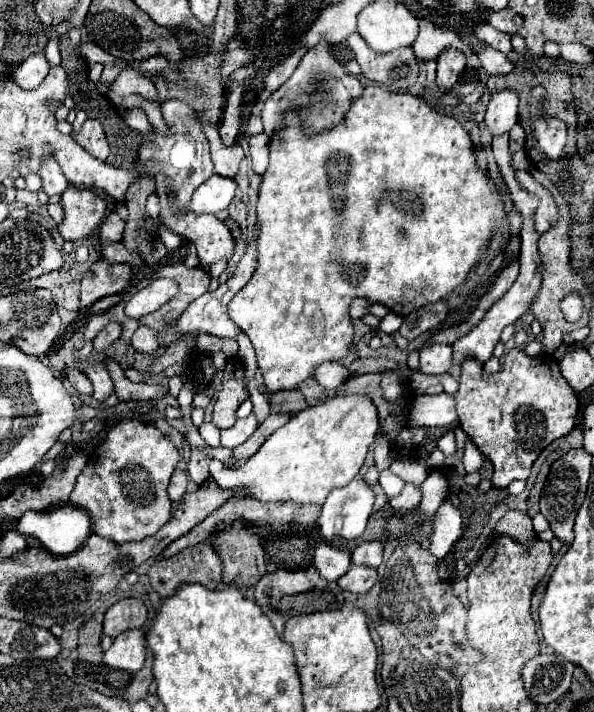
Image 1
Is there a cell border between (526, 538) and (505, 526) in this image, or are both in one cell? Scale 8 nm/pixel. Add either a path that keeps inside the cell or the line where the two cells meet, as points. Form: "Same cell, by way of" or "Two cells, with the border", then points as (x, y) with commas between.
Same cell, by way of (517, 528)

